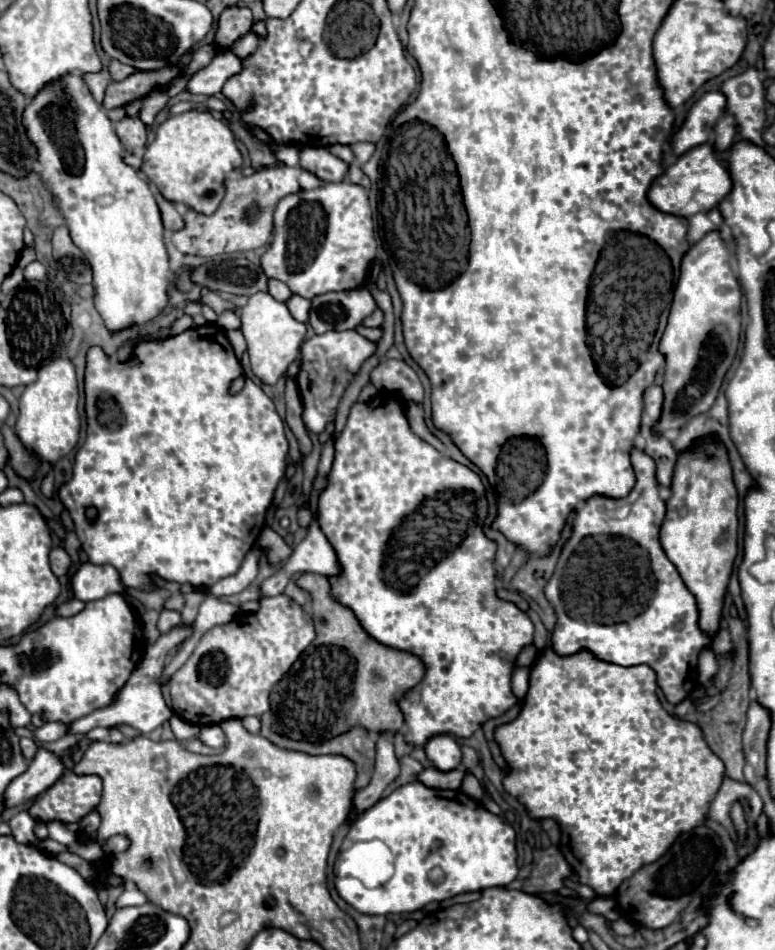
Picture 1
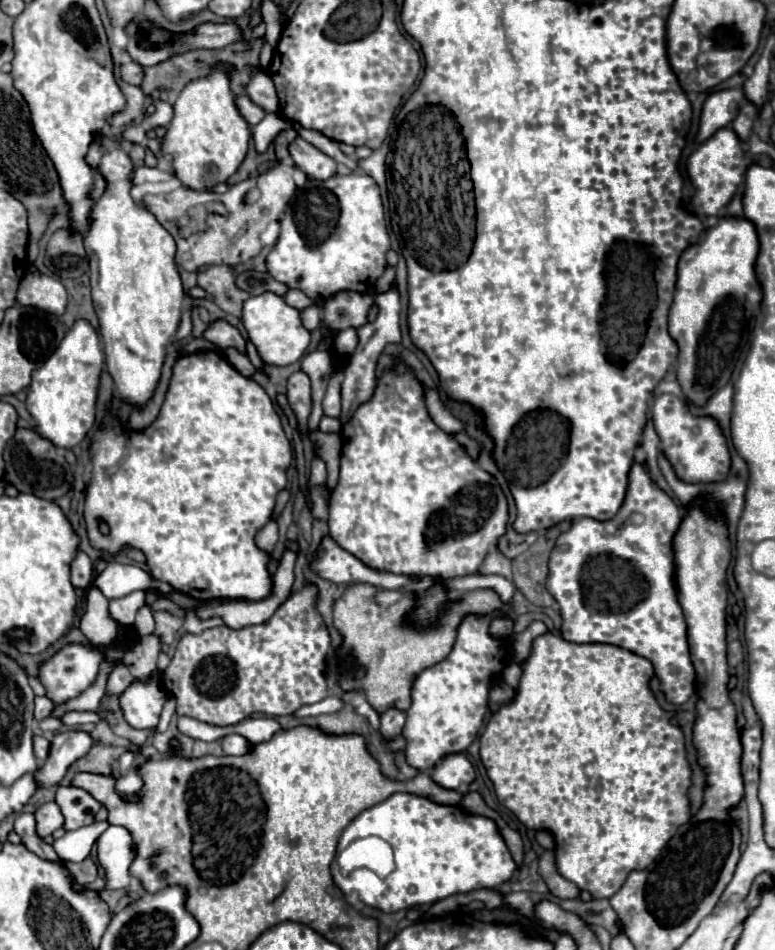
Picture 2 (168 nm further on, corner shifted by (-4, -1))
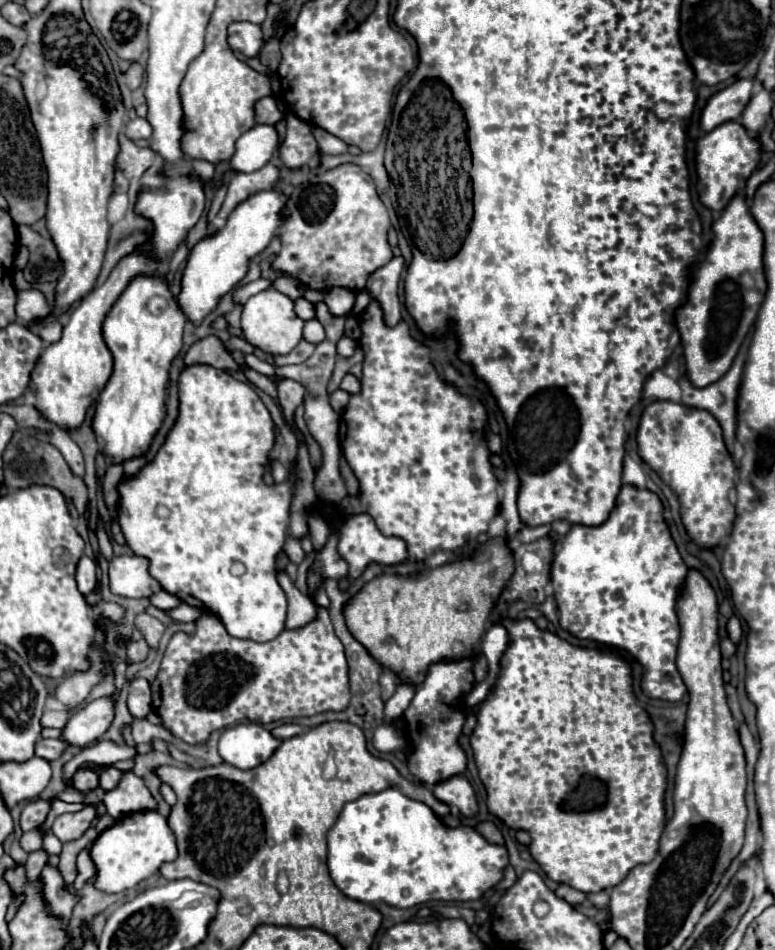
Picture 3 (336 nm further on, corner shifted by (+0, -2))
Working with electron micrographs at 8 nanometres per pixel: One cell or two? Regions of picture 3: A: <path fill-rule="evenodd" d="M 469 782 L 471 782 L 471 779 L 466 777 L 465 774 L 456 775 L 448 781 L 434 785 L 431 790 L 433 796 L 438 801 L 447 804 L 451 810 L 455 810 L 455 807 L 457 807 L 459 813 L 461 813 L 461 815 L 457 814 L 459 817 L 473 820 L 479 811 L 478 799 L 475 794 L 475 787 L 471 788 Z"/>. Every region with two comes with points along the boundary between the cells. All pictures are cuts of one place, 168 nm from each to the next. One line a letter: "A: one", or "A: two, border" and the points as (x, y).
A: one

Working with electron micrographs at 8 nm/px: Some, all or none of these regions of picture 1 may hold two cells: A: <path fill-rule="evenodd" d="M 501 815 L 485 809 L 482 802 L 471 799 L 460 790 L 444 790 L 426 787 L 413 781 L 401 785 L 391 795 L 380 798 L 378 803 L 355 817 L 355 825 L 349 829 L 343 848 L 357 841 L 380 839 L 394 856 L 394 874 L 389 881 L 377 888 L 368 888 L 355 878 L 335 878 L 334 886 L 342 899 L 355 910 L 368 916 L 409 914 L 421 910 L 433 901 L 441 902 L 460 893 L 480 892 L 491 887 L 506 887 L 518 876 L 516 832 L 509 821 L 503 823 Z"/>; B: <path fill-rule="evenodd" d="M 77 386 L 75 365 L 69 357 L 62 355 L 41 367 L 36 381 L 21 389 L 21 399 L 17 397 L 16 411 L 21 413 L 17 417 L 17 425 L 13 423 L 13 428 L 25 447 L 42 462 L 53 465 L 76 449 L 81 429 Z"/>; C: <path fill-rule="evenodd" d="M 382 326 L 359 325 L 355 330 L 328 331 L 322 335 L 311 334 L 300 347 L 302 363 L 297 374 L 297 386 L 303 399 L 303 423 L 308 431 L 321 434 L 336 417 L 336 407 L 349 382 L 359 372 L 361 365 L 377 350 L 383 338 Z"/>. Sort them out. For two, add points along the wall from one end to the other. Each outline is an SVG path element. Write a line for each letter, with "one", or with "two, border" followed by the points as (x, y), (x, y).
A: one
B: one
C: two, border (354, 330), (365, 337), (376, 344)

